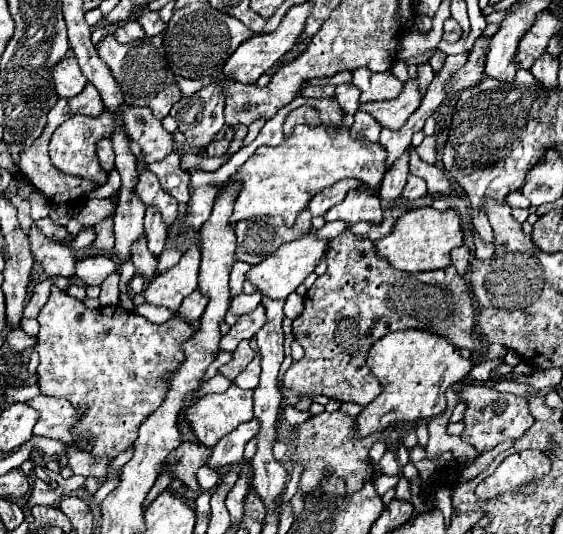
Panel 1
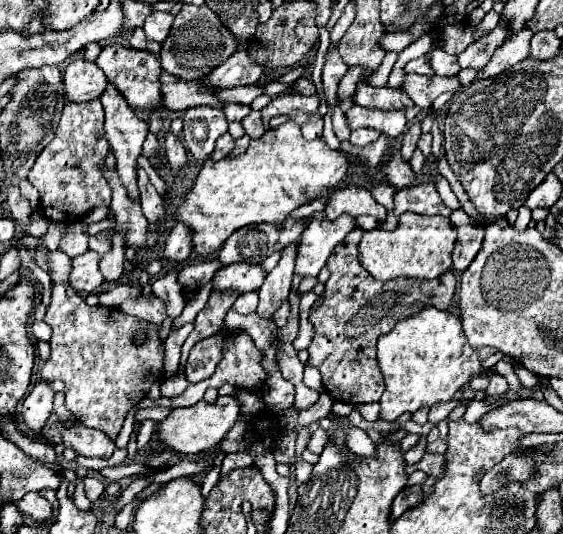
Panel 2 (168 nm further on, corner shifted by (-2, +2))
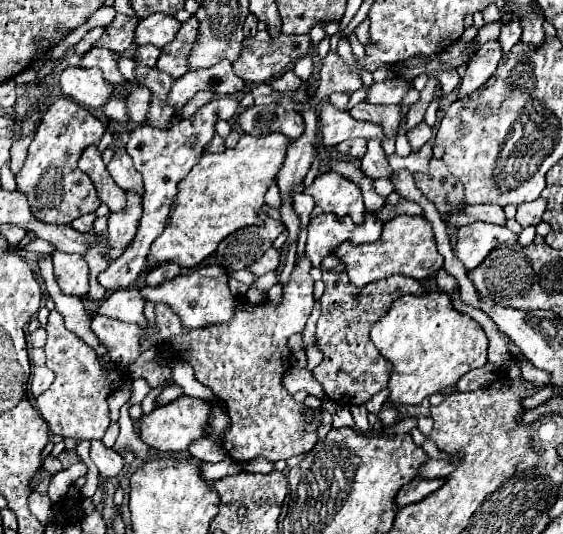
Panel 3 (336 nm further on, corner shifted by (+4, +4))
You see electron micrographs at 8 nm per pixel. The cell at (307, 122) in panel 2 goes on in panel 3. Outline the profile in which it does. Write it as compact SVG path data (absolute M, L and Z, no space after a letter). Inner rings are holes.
M271 103L265 107L249 107L239 115L239 127L247 133L285 133L287 137L301 137L301 133L305 131L305 123L303 117L295 111L285 111L281 105Z

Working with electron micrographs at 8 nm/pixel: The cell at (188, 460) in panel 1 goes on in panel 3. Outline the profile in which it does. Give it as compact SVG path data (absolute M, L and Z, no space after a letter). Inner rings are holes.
M79 462L54 475L47 491L50 500L53 503L63 500L71 483L86 475L87 470L87 466L83 462Z

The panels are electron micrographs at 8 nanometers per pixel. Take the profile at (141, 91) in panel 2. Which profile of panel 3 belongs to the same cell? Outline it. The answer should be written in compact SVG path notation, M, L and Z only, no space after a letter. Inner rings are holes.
M93 47L91 51L85 53L83 61L81 61L81 67L99 67L105 75L105 81L111 83L117 91L127 89L127 81L123 79L121 71L119 71L119 55L109 51L109 49L101 49L101 47Z

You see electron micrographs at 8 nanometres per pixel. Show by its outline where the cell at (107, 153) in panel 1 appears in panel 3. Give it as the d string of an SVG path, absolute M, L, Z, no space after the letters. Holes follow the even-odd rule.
M67 97L57 99L43 115L37 135L29 145L25 165L17 175L17 189L29 197L29 207L39 221L57 225L71 223L85 213L93 213L101 205L93 181L77 167L77 161L89 145L97 145L101 141L103 133L105 123Z

